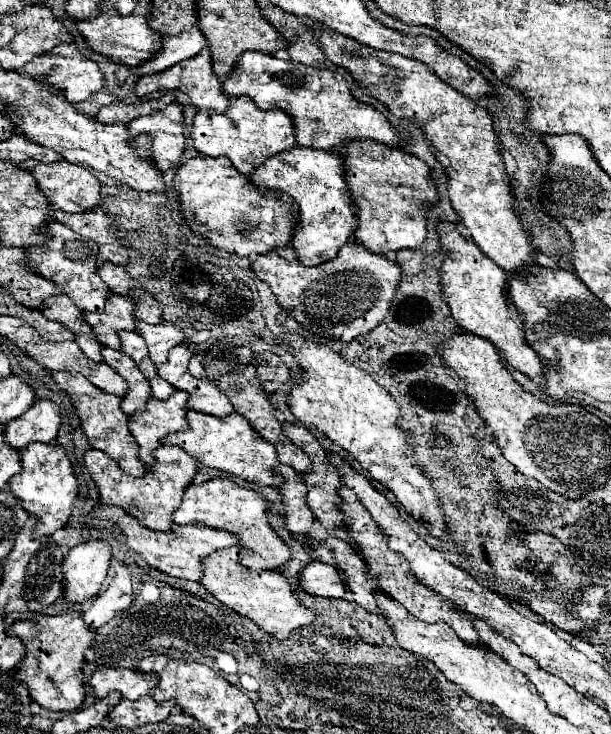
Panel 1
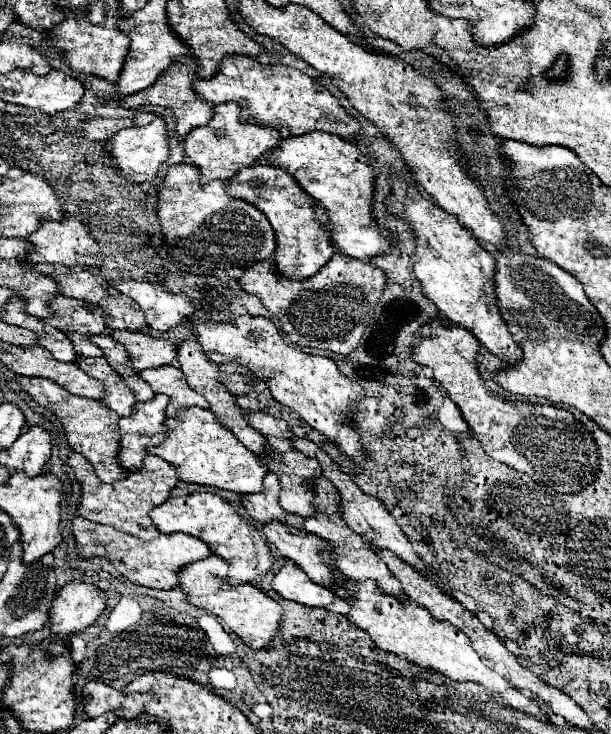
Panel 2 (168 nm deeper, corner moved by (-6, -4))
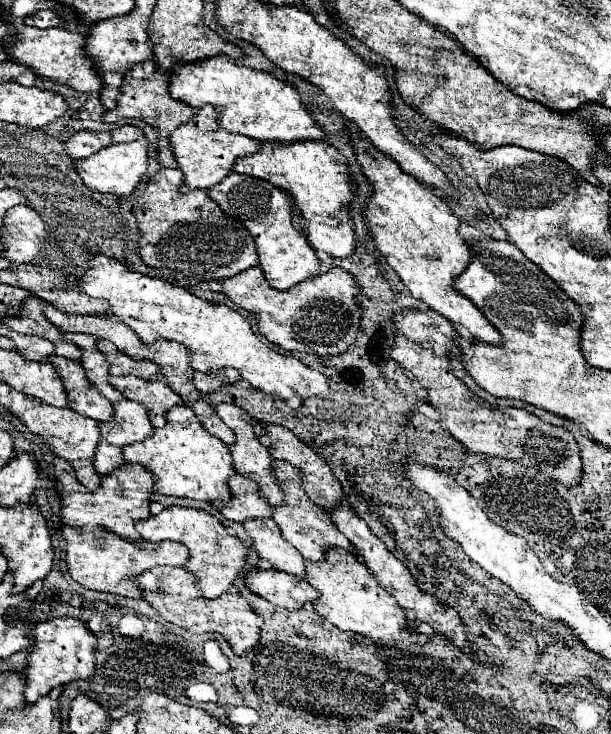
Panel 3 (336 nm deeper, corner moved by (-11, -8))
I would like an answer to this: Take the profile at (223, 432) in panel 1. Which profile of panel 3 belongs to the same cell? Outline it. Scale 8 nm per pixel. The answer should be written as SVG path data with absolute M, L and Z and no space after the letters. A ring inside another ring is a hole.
M175 406L165 414L165 428L153 430L153 434L139 442L123 448L123 458L131 464L141 464L145 466L153 478L155 478L155 494L165 494L165 496L177 496L177 498L193 498L193 500L229 500L231 492L227 488L227 480L235 474L233 464L231 464L231 452L227 444L223 444L219 438L211 436L201 424L195 412L187 406Z

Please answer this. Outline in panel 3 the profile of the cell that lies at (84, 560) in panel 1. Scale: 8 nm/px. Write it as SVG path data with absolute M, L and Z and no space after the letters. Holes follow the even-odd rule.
M55 618L47 622L37 622L31 630L35 646L27 656L25 670L25 692L23 704L31 706L41 696L49 694L57 686L67 686L73 680L91 680L95 674L95 634L91 634L85 622L73 618Z

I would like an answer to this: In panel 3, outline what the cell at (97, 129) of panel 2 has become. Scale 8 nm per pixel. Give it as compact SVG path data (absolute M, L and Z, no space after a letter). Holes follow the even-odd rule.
M75 132L67 142L65 142L65 154L71 160L79 160L79 158L87 158L95 152L99 152L101 148L111 144L111 136L107 132Z

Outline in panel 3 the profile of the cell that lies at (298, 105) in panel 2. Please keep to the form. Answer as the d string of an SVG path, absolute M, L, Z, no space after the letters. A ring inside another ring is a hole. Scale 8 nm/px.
M215 56L193 64L175 64L169 76L169 92L175 100L201 108L211 104L217 110L217 122L223 130L255 138L259 142L297 142L321 140L323 130L313 122L313 114L301 104L299 92L275 76L237 66L227 56Z

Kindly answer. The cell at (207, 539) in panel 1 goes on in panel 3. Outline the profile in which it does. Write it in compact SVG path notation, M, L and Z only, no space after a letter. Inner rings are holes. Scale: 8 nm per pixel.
M61 528L63 538L67 542L65 548L65 562L69 568L69 574L75 582L89 590L99 590L107 594L127 596L127 598L139 598L139 592L135 592L135 576L139 572L151 570L155 566L183 566L183 560L187 560L187 548L183 544L175 544L169 540L163 542L145 542L145 540L131 540L115 536L113 532L101 530L101 528Z

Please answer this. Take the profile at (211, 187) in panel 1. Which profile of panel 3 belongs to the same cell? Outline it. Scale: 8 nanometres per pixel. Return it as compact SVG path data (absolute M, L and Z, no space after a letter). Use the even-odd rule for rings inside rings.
M161 168L155 176L149 178L145 192L133 202L131 212L137 218L139 234L141 234L137 240L137 252L143 264L157 270L161 278L175 280L181 286L231 278L255 266L257 256L255 256L255 242L251 240L251 234L239 222L227 218L221 212L221 208L205 194L205 190L189 190L187 194L183 194L179 192L181 184L183 184L183 172L179 172L177 168Z

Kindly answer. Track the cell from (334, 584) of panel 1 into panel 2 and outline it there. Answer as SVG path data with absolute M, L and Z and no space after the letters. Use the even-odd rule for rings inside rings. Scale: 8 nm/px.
M284 564L278 574L272 580L272 588L288 600L294 600L304 606L328 606L336 600L336 594L326 588L316 584L302 572L302 568L294 564Z

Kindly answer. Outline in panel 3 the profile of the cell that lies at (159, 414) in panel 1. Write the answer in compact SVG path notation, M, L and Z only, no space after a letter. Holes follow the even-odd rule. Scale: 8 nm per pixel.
M127 400L113 402L113 412L115 412L113 420L99 422L101 438L93 462L99 474L107 474L119 468L119 464L123 464L123 456L121 456L123 446L143 442L143 438L151 436L153 432L153 424L149 422L143 404L127 402Z

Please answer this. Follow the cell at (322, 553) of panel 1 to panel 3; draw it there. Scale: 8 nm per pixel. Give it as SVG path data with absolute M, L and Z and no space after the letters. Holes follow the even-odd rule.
M271 518L245 520L243 526L253 542L253 550L261 560L269 562L275 570L283 570L303 578L305 558L299 556L299 552L295 552L295 548L291 548L291 544L283 540L283 536L279 536L279 528L275 528Z

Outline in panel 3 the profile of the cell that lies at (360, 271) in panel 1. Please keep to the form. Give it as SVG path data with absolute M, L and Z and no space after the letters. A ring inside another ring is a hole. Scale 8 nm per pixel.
M259 266L247 268L231 278L225 278L221 284L221 292L233 304L255 314L259 332L283 350L327 356L347 352L347 348L355 340L355 326L349 322L359 322L361 318L361 308L357 304L359 284L355 284L355 278L343 272L343 268L331 268L329 272L309 278L307 282L301 282L285 292L271 288L267 280L263 280L263 270ZM343 328L349 330L345 332L345 336Z

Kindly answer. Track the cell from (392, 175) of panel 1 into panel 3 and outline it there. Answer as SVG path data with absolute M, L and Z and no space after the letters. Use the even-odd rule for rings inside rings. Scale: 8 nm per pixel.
M301 140L295 144L261 142L261 148L255 154L237 158L231 170L267 180L275 188L289 192L305 222L305 238L311 248L337 258L345 258L355 252L355 232L347 212L355 184L351 184L345 156L337 148L323 140Z

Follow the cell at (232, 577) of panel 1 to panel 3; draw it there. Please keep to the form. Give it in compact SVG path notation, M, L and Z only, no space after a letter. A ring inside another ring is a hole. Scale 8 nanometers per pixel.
M151 568L137 576L137 584L141 590L141 598L147 600L163 620L177 624L193 634L219 634L227 636L225 640L231 644L237 656L247 654L255 640L259 640L259 626L263 626L263 618L257 616L247 600L241 594L223 594L215 600L203 600L199 596L199 588L195 588L195 576L187 576L183 568Z

